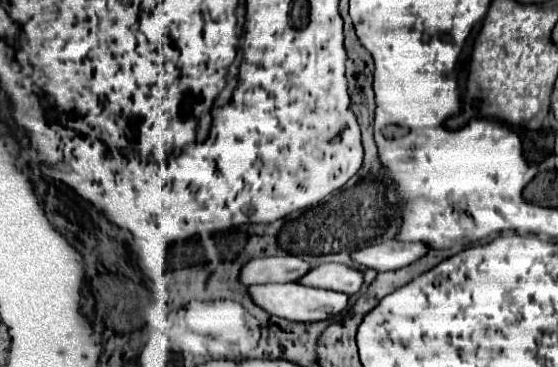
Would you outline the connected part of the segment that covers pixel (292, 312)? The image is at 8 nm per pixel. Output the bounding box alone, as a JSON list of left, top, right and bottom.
[249,283,349,321]

